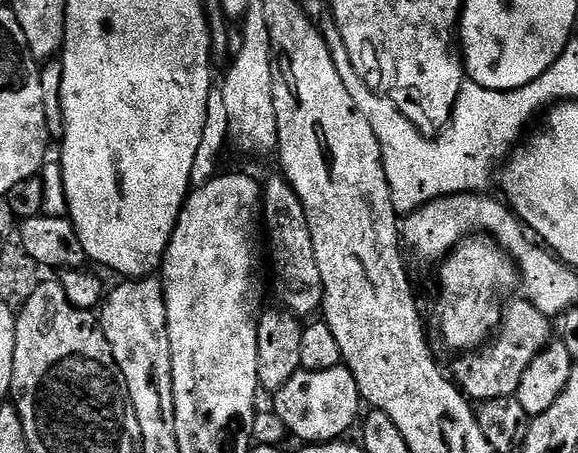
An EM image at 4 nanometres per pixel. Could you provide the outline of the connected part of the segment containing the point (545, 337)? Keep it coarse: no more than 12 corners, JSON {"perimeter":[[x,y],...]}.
{"perimeter":[[526,298],[462,355],[451,376],[470,401],[516,397],[555,328]]}

